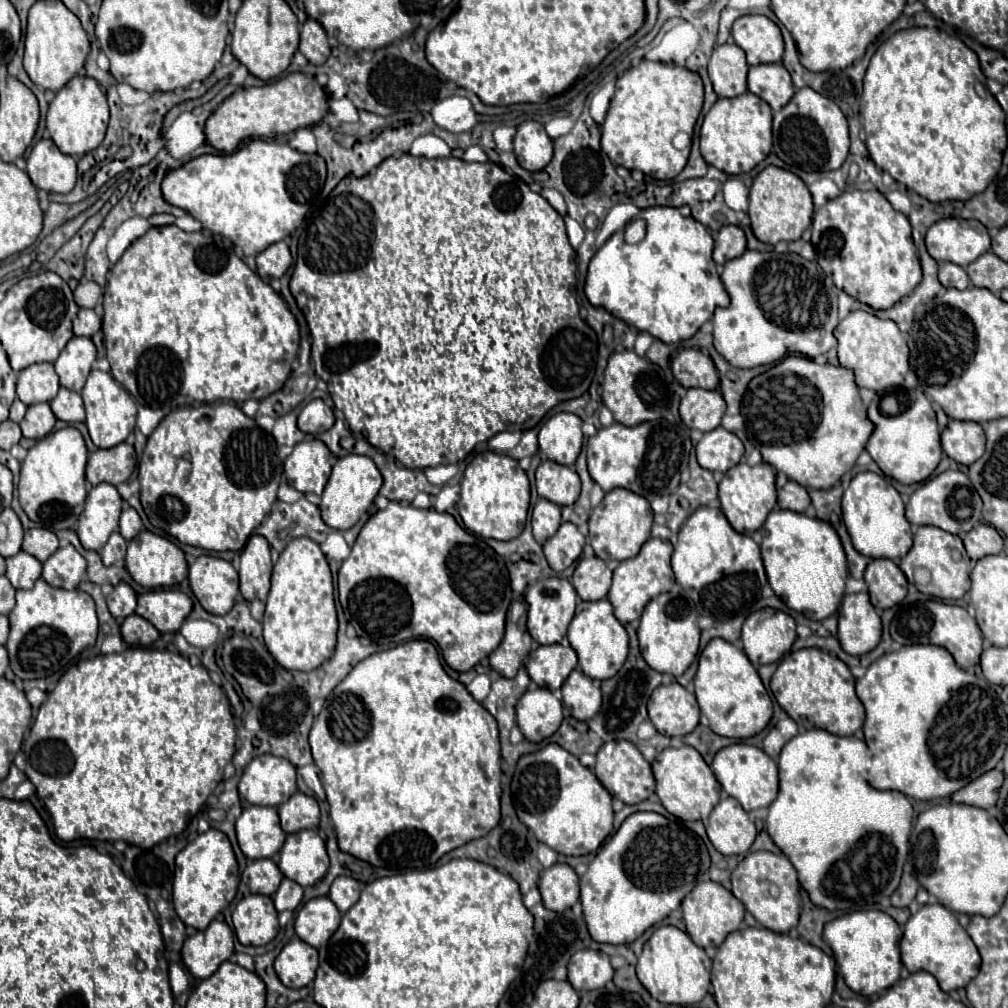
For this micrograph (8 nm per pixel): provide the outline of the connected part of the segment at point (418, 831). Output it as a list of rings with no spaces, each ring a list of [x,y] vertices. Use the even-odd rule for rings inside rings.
[[[409,640],[405,644],[399,644],[395,648],[371,654],[369,658],[361,660],[349,676],[337,684],[337,688],[327,698],[321,716],[315,718],[313,728],[309,732],[309,744],[313,752],[313,760],[317,768],[321,770],[321,782],[327,794],[329,802],[329,814],[335,826],[339,848],[363,862],[369,862],[377,868],[389,868],[395,872],[411,872],[411,870],[427,870],[431,868],[443,854],[465,846],[467,842],[481,838],[483,828],[485,834],[495,828],[501,820],[501,753],[499,730],[495,718],[473,700],[473,696],[467,692],[467,688],[453,680],[441,666],[437,648],[429,640]]]

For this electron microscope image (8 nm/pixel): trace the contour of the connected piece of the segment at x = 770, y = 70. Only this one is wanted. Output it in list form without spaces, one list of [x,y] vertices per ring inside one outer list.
[[[783,64],[751,66],[747,76],[747,88],[755,96],[763,98],[775,112],[781,110],[795,94],[795,86]]]

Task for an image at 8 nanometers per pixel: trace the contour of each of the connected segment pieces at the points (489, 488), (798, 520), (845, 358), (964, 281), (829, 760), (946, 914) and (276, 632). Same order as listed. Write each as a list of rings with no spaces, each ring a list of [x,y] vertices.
[[[483,452],[467,466],[460,484],[457,510],[471,534],[495,540],[513,540],[523,532],[529,510],[529,480],[513,458],[507,454]]]
[[[773,510],[761,526],[761,534],[761,556],[773,592],[791,610],[811,620],[831,616],[841,604],[847,580],[845,552],[831,524],[791,510]]]
[[[855,310],[839,322],[839,326],[835,328],[835,338],[839,342],[839,362],[843,368],[855,372],[855,382],[859,388],[883,392],[883,388],[901,386],[909,370],[909,348],[905,336],[893,320],[881,320],[869,312]]]
[[[943,262],[939,266],[939,282],[945,286],[945,288],[959,288],[959,290],[965,290],[969,286],[969,276],[967,272],[957,266],[957,264],[951,264],[951,262]]]
[[[817,728],[791,738],[783,746],[777,762],[779,796],[769,806],[769,816],[765,820],[771,840],[795,866],[801,888],[817,908],[829,912],[875,910],[887,904],[889,896],[899,888],[903,864],[910,851],[913,808],[901,792],[883,792],[869,786],[867,778],[873,766],[873,754],[865,746],[864,739],[864,733],[862,738],[833,736]]]
[[[941,904],[921,906],[921,910],[907,920],[899,946],[901,946],[903,966],[909,972],[919,972],[919,970],[931,972],[937,978],[943,992],[965,988],[979,972],[981,956],[973,940],[959,924],[957,916],[951,910],[943,908]]]
[[[293,538],[273,566],[271,592],[263,618],[263,638],[271,656],[287,670],[315,670],[335,648],[337,612],[331,570],[319,544],[311,538]]]

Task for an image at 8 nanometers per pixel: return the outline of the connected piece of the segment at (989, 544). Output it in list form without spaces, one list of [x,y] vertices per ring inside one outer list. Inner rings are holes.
[[[977,524],[971,532],[963,536],[963,544],[971,560],[979,560],[983,556],[1003,552],[1003,538],[989,524]]]

